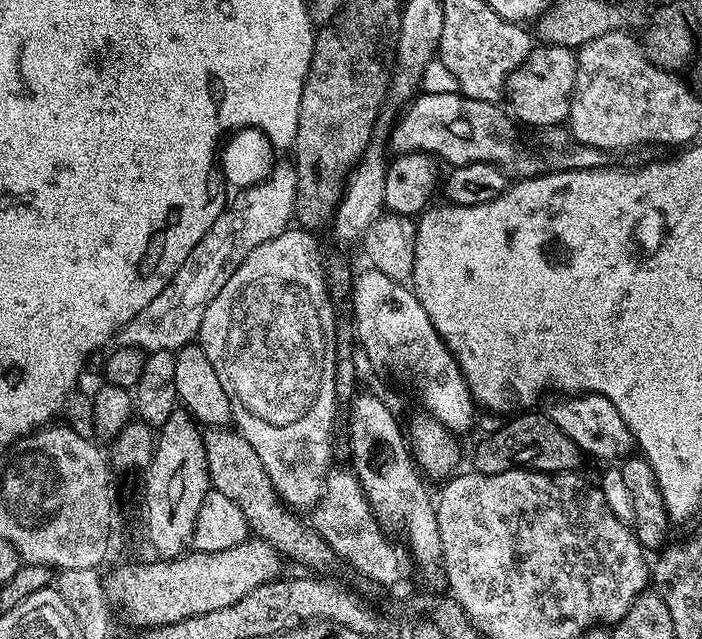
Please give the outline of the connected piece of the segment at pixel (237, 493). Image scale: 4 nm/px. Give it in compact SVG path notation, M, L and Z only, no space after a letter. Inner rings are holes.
M205 427L202 432L206 462L208 463L208 479L215 491L226 494L238 506L248 519L249 529L259 539L267 540L276 547L277 552L285 557L293 556L312 568L324 568L334 560L331 548L324 537L316 531L315 527L303 524L299 515L293 514L283 500L277 496L270 478L266 474L266 466L262 466L262 458L254 454L254 446L246 442L242 433L231 427L222 428ZM288 555L288 556L287 556Z

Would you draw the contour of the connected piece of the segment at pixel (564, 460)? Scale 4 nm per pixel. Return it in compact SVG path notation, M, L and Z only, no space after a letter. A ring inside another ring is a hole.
M524 410L524 413L521 416L516 416L513 418L509 424L504 424L501 426L497 432L492 432L488 437L485 438L484 441L481 442L480 445L476 448L476 453L472 456L472 464L471 467L475 469L475 471L481 472L482 474L502 474L503 472L509 472L510 470L514 470L515 468L521 468L522 470L526 470L527 472L570 472L576 469L579 469L580 459L582 459L582 453L578 445L571 440L566 434L562 432L562 430L558 430L558 426L554 426L554 422L549 418L547 414L543 411L540 412L528 412L532 410Z

